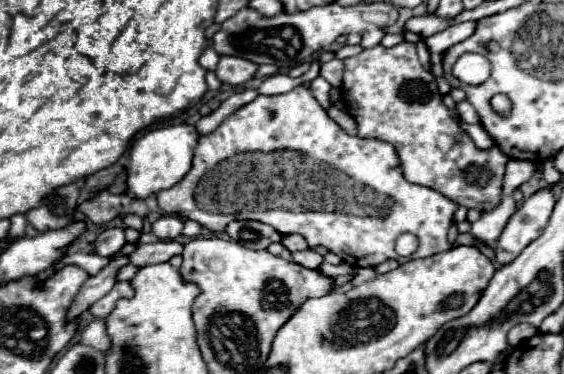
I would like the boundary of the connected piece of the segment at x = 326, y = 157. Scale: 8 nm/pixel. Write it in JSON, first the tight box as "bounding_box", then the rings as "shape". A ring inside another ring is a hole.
{"bounding_box":[157,86,457,268],"shape":[[[297,86],[297,88],[293,88],[293,90],[291,90],[291,92],[287,92],[287,94],[279,94],[279,96],[261,96],[261,94],[259,94],[259,96],[257,96],[257,98],[255,98],[255,100],[253,100],[253,102],[249,102],[249,104],[245,104],[245,106],[241,106],[241,108],[239,108],[239,110],[235,110],[235,112],[233,112],[233,114],[231,114],[231,116],[227,116],[227,118],[225,118],[225,120],[223,120],[223,122],[221,122],[221,124],[219,124],[219,128],[217,128],[217,130],[213,130],[213,132],[211,132],[211,134],[205,134],[205,136],[201,136],[201,138],[199,138],[199,144],[197,144],[197,148],[195,148],[195,158],[193,158],[193,168],[191,168],[191,170],[189,170],[189,172],[187,172],[187,174],[185,174],[185,178],[183,178],[183,180],[181,180],[181,182],[177,182],[177,184],[175,184],[175,186],[171,186],[171,188],[167,188],[167,190],[161,190],[161,192],[159,192],[159,198],[157,198],[157,200],[159,200],[159,208],[161,208],[161,210],[163,210],[163,212],[169,212],[169,214],[177,214],[177,216],[181,216],[181,218],[187,218],[187,220],[195,220],[195,222],[199,222],[199,224],[201,224],[201,226],[205,226],[205,228],[209,228],[209,230],[213,230],[213,232],[223,232],[223,230],[225,230],[225,226],[227,226],[227,224],[229,224],[229,222],[233,222],[233,220],[259,220],[259,222],[265,222],[265,224],[269,224],[269,226],[273,226],[273,228],[275,228],[275,230],[277,230],[277,232],[279,232],[279,234],[301,234],[301,236],[303,236],[303,238],[305,238],[305,240],[307,240],[307,244],[309,244],[309,248],[315,248],[315,246],[323,246],[323,248],[327,248],[327,250],[329,250],[329,252],[333,252],[333,254],[337,254],[337,256],[339,256],[339,258],[341,258],[341,260],[345,260],[345,262],[349,262],[349,264],[353,264],[353,266],[359,266],[359,268],[361,268],[361,266],[371,266],[371,268],[373,268],[373,266],[377,266],[377,264],[381,264],[381,262],[385,262],[385,260],[389,260],[389,258],[395,258],[395,260],[397,260],[397,262],[399,262],[399,264],[403,264],[403,262],[405,262],[405,260],[409,260],[409,258],[411,258],[411,260],[413,260],[413,258],[427,258],[427,256],[433,256],[433,254],[437,254],[437,252],[445,252],[445,250],[449,250],[449,248],[451,248],[451,244],[449,244],[449,240],[447,240],[447,230],[449,230],[449,224],[451,224],[451,220],[453,220],[453,212],[455,212],[455,208],[457,208],[457,204],[455,204],[455,202],[451,202],[451,200],[447,200],[447,198],[445,198],[445,196],[443,196],[443,194],[439,194],[439,192],[435,192],[435,190],[433,190],[433,188],[423,188],[423,186],[419,186],[419,184],[411,184],[411,182],[407,182],[407,180],[403,180],[403,170],[401,170],[401,168],[399,168],[399,156],[397,156],[397,152],[395,152],[395,148],[391,148],[391,144],[387,144],[387,142],[383,142],[383,140],[371,140],[371,138],[369,138],[369,140],[363,140],[363,138],[357,138],[357,136],[349,136],[349,134],[347,134],[347,132],[345,132],[345,130],[343,130],[343,128],[341,128],[341,126],[339,126],[339,124],[337,124],[337,122],[335,122],[335,120],[331,120],[331,118],[329,118],[329,114],[327,114],[327,110],[325,110],[325,108],[321,108],[321,104],[319,104],[319,102],[317,102],[317,100],[315,100],[315,96],[313,96],[313,94],[311,94],[311,92],[309,92],[309,88],[305,88],[305,86]],[[285,154],[287,154],[287,158],[289,158],[289,154],[297,154],[297,156],[299,156],[299,158],[303,158],[303,156],[307,156],[307,158],[311,158],[311,162],[313,162],[313,166],[319,166],[319,172],[309,172],[309,174],[321,174],[321,172],[323,172],[323,174],[325,174],[325,176],[323,176],[323,178],[317,178],[317,180],[315,180],[315,178],[311,178],[311,180],[307,180],[307,182],[303,182],[303,180],[299,180],[299,178],[297,178],[297,180],[293,180],[293,182],[291,182],[291,178],[289,178],[289,168],[287,168],[287,162],[285,162]],[[403,232],[411,232],[411,234],[415,234],[415,236],[417,236],[417,238],[419,238],[419,248],[417,248],[417,250],[415,250],[415,254],[411,254],[411,256],[409,256],[409,258],[401,258],[401,256],[399,256],[399,254],[397,254],[397,252],[395,252],[395,240],[397,240],[397,236],[399,236],[399,234],[403,234]]]}

